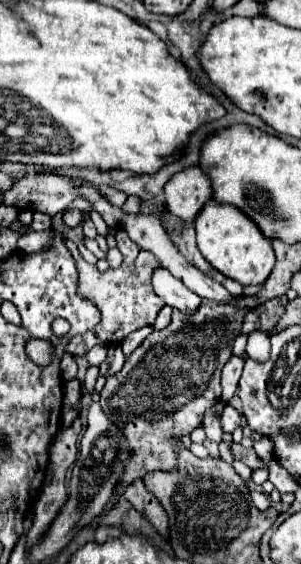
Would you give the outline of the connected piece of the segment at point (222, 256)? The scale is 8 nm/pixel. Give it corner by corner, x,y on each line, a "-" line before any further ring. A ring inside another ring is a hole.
212,199
208,205
204,205
200,217
196,217
194,229
200,253
222,275
244,285
260,285
268,279
274,267
272,243
264,239
260,229
256,229
256,225
252,225
252,221
248,221
240,209

